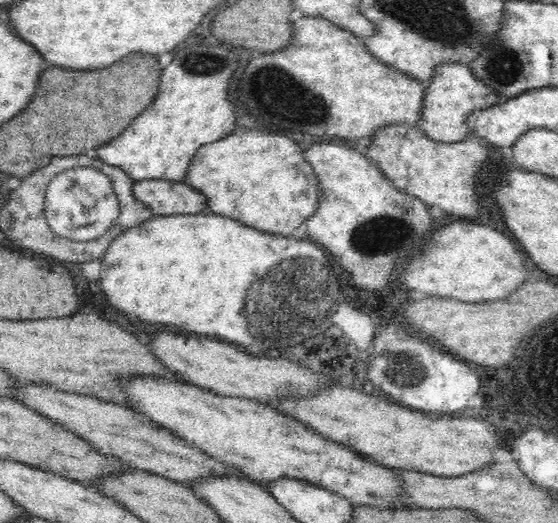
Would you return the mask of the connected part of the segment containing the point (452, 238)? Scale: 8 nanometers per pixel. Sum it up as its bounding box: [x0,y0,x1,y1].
[406,222,528,302]

